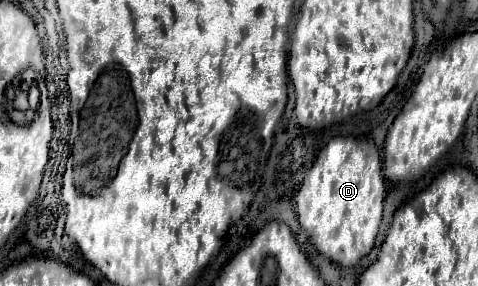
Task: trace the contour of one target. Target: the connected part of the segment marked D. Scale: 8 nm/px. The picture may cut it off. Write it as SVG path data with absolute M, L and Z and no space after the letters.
M334 137L308 169L296 195L296 213L310 243L332 263L354 269L376 241L384 209L382 163L374 143L354 137Z

